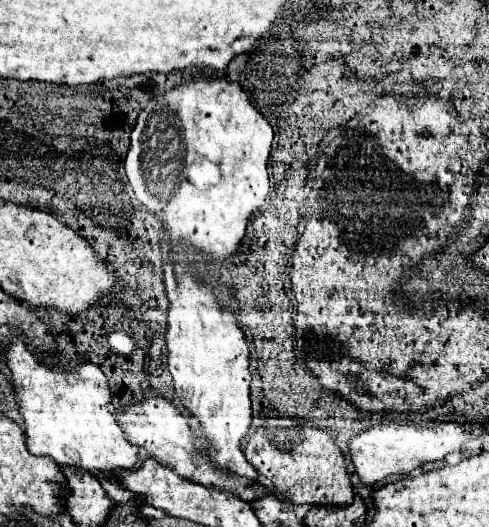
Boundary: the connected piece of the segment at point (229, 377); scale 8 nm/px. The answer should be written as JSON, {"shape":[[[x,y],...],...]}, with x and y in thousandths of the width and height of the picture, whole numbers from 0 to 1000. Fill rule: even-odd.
{"shape":[[[403,150],[366,161],[301,195],[301,203],[284,214],[280,237],[268,252],[268,279],[256,298],[256,324],[284,385],[292,385],[321,408],[350,457],[358,548],[346,564],[337,651],[346,666],[346,704],[358,723],[358,746],[370,765],[407,791],[419,814],[415,829],[431,852],[431,875],[456,894],[472,894],[521,913],[530,901],[521,886],[505,879],[493,856],[493,833],[505,825],[513,806],[509,655],[481,605],[481,590],[448,567],[444,545],[407,529],[399,503],[448,499],[489,480],[493,461],[505,446],[509,416],[542,385],[542,374],[550,366],[546,298],[554,268],[554,237],[513,199],[489,157],[472,157],[464,150]],[[317,343],[370,347],[370,362],[362,370],[317,374]]]}

